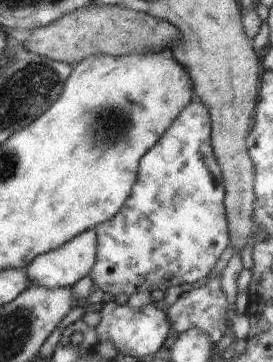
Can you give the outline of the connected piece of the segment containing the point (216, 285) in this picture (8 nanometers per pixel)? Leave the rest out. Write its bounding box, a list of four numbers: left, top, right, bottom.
[167,274,228,344]

